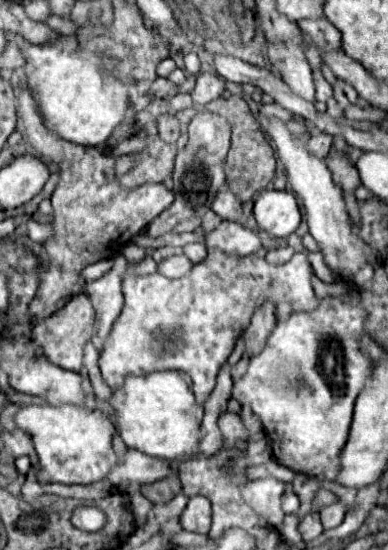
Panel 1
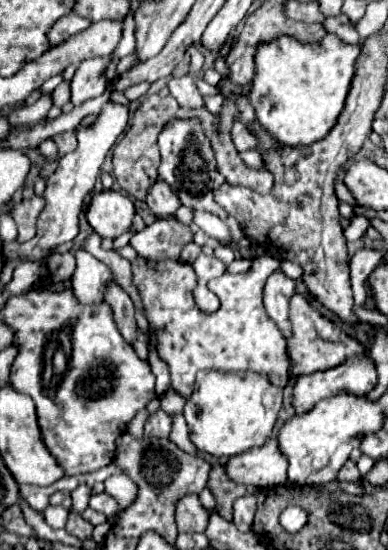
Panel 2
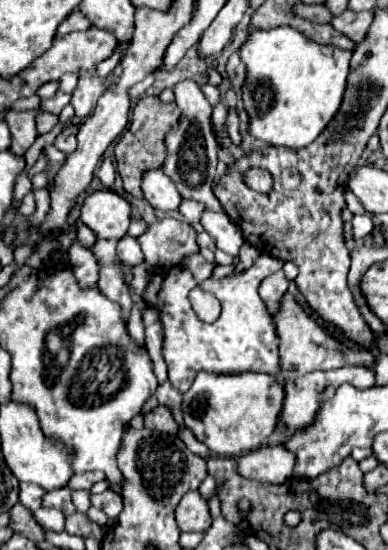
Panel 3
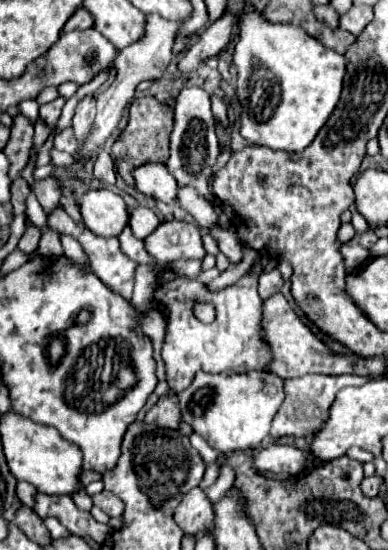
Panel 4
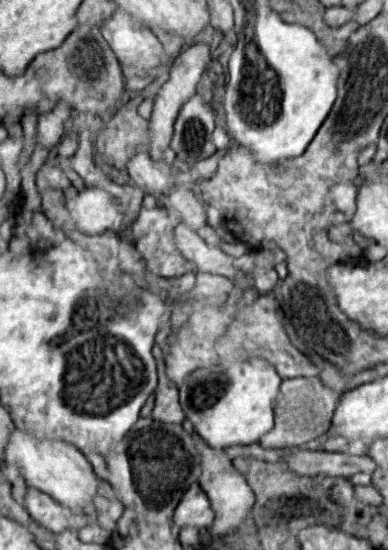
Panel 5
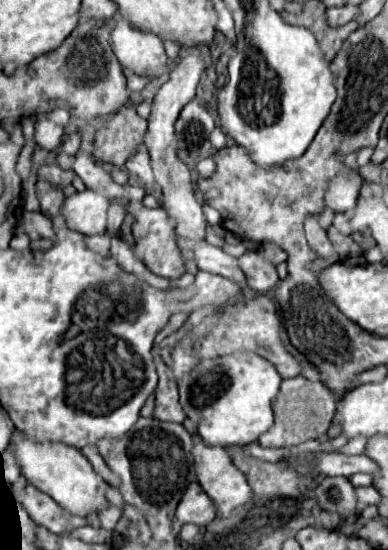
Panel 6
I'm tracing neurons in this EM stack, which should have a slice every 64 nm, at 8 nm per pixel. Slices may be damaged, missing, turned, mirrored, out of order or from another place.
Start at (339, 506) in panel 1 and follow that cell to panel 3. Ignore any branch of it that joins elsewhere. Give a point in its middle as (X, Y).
(54, 520)

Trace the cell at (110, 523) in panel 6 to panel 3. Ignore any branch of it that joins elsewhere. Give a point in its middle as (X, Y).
(110, 502)

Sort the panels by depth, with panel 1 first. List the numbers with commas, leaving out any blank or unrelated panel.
1, 2, 3, 4, 5, 6

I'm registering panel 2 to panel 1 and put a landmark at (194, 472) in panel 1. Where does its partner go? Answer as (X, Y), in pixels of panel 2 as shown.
(193, 472)

